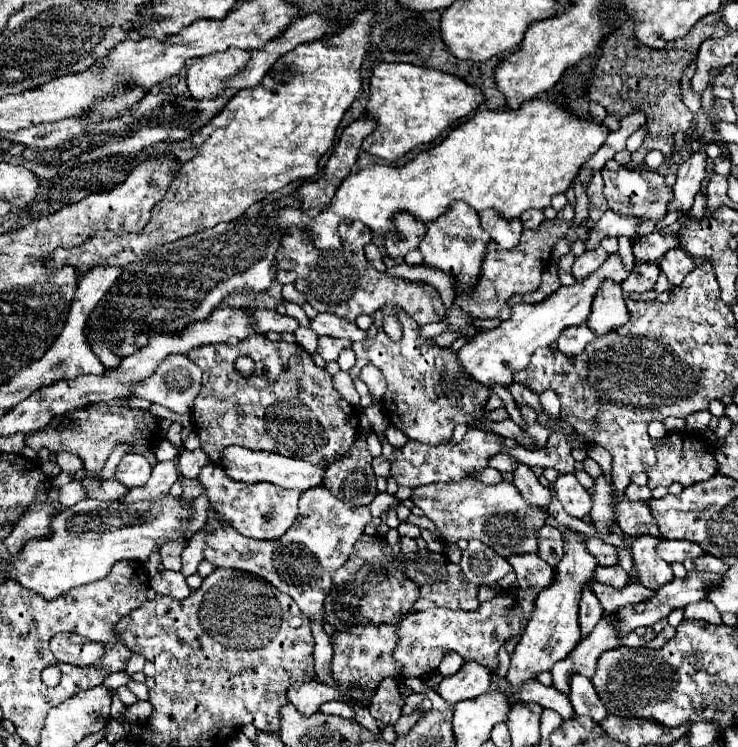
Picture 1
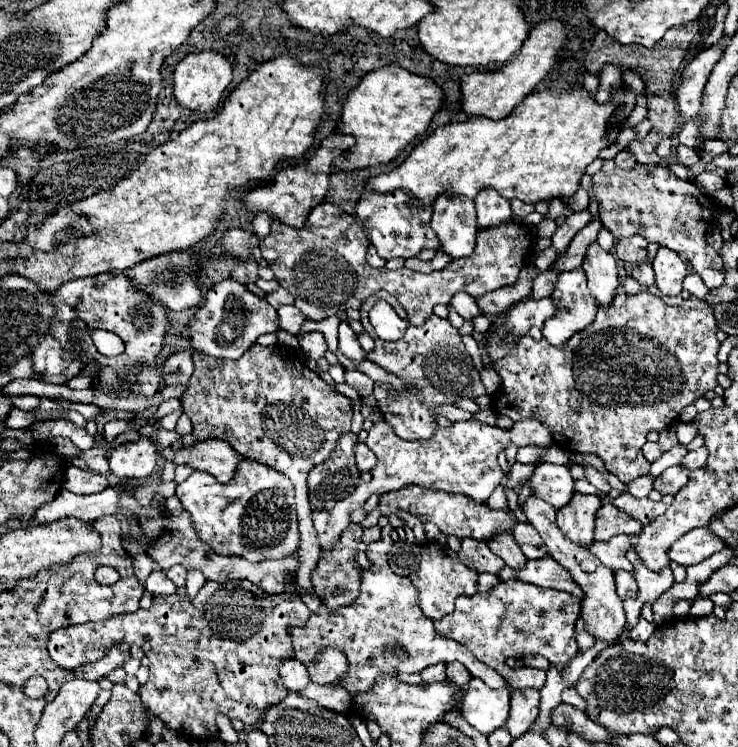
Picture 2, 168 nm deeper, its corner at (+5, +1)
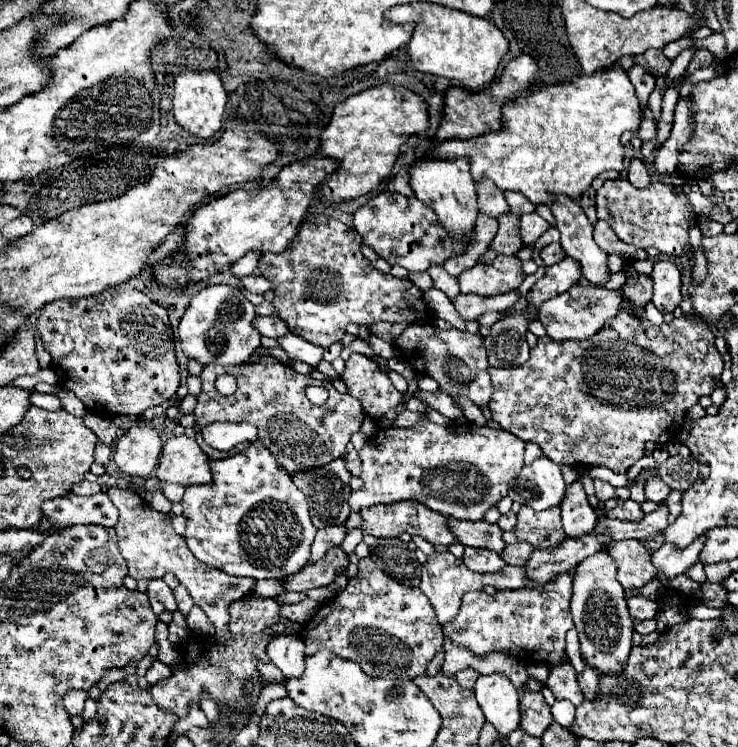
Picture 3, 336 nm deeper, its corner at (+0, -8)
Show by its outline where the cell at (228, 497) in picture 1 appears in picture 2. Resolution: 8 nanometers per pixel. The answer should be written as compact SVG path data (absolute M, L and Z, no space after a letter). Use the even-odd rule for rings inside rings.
M254 460L242 462L238 466L236 480L228 484L216 482L210 474L194 472L188 480L178 484L176 496L180 498L184 510L190 512L200 538L218 554L236 554L250 562L260 562L268 558L284 558L298 550L300 534L294 488L284 474L272 470L270 466Z

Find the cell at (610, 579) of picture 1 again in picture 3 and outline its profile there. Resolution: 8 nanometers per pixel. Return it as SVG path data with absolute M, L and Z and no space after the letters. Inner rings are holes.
M633 595L627 601L627 605L629 605L629 615L633 619L655 619L659 613L659 605L643 595Z

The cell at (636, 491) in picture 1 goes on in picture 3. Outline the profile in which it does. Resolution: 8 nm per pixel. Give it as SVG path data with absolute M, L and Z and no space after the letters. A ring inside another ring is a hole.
M653 477L647 481L645 485L645 493L647 493L647 499L653 501L653 503L661 503L667 495L669 495L669 487L659 479L659 477Z

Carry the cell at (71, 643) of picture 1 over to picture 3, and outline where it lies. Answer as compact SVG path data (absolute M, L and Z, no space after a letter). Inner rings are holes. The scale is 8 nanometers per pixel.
M245 597L245 599L231 603L231 607L229 607L231 637L225 643L217 643L215 639L209 639L203 635L191 635L181 645L183 665L173 667L173 675L169 679L151 687L155 703L167 713L185 717L189 711L189 703L191 701L199 703L201 693L209 691L209 695L217 703L223 703L227 707L243 711L249 701L247 691L265 685L265 681L261 679L261 675L255 667L255 661L269 663L265 647L273 635L263 633L263 629L273 623L279 623L279 621L283 621L283 623L287 621L279 615L279 607L281 605L275 599L255 599L255 597Z

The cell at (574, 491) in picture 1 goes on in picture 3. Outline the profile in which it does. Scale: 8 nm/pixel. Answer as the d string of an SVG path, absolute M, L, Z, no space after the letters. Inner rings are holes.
M539 457L523 465L513 483L509 483L509 497L535 511L557 507L565 497L565 481L559 465L547 457Z

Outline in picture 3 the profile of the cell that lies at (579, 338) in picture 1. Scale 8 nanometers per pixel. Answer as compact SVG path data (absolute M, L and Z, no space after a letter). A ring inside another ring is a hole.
M573 285L569 291L553 297L541 305L539 321L547 329L547 335L557 341L563 341L563 339L583 341L583 339L589 339L591 335L595 335L609 317L617 315L621 301L623 299L621 299L619 291L609 291L609 289L599 289L599 287L589 289L589 287Z

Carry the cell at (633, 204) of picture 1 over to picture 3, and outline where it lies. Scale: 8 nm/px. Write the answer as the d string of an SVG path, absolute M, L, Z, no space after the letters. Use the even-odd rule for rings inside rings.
M625 177L615 181L609 179L597 191L597 217L607 221L623 243L631 243L641 249L655 247L669 257L683 257L689 253L691 205L685 193L677 195L673 187L665 183L651 183L643 189L637 189Z

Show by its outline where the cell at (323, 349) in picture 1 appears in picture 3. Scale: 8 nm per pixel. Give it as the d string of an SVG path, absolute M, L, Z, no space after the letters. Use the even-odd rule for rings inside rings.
M289 333L289 335L281 335L281 339L277 339L279 347L285 349L285 353L289 355L289 359L297 359L307 363L309 367L317 367L319 361L323 359L323 349Z

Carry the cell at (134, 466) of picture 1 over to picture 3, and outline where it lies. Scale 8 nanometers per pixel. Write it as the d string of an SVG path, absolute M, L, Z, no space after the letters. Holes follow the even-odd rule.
M133 425L115 441L113 459L117 467L133 477L149 477L163 449L163 441L153 427Z

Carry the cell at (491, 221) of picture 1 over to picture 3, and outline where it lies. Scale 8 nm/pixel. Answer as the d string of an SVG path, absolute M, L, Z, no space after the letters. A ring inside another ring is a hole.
M489 179L477 181L477 195L479 195L479 211L487 213L489 217L499 217L509 211L503 191L499 187L493 187Z

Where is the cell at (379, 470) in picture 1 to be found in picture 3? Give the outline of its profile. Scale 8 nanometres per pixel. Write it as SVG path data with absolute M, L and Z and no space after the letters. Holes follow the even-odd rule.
M351 449L351 451L345 453L345 461L347 461L345 467L349 467L349 473L353 477L359 477L361 475L361 461L359 461L359 455L357 455L355 449Z

